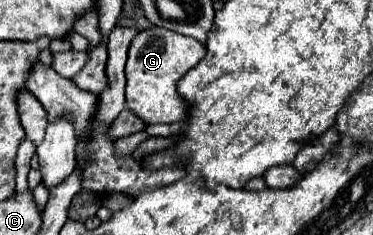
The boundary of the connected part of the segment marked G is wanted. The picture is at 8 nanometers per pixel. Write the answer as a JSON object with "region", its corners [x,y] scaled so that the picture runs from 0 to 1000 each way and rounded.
{"region":[[[448,119],[378,128],[351,196],[335,281],[340,323],[340,451],[394,528],[464,528],[507,494],[512,443],[475,391],[475,349],[534,272],[550,238],[550,196],[523,162],[458,136]]]}

